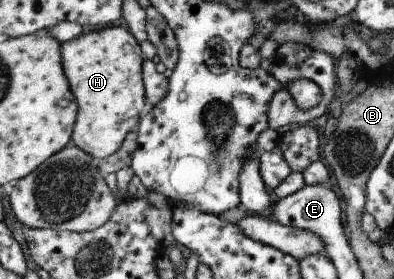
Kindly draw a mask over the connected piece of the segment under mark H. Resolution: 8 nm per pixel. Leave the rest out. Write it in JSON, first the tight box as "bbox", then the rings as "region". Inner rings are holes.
{"bbox":[62,27,148,160],"region":[[[104,27],[62,43],[62,58],[80,107],[72,140],[96,160],[105,159],[121,149],[127,135],[140,124],[148,102],[140,41],[124,28]]]}

